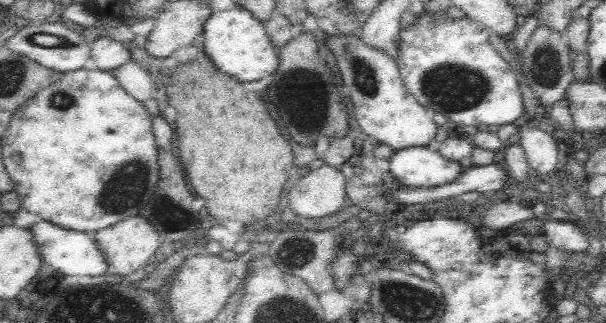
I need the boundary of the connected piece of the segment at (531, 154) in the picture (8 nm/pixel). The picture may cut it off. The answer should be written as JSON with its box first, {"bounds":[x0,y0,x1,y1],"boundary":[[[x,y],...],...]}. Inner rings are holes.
{"bounds":[517,126,559,173],"boundary":[[[523,126],[517,133],[521,135],[523,149],[529,165],[538,173],[551,173],[559,161],[559,147],[553,135],[535,127]]]}

